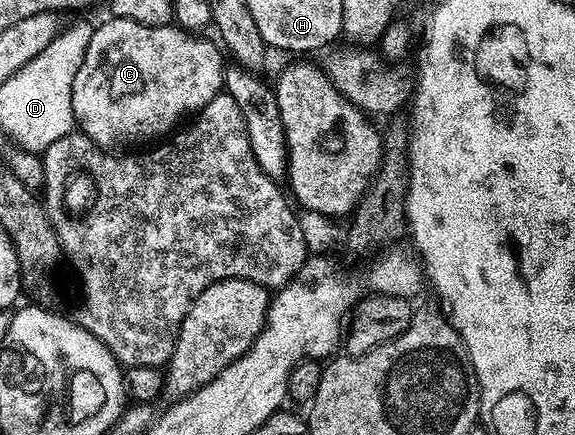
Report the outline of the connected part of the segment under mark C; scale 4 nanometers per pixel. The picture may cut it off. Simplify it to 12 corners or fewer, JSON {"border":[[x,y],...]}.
{"border":[[108,17],[74,77],[75,126],[132,149],[224,85],[221,48]]}

